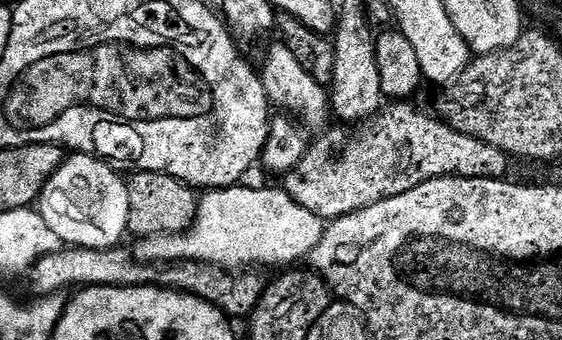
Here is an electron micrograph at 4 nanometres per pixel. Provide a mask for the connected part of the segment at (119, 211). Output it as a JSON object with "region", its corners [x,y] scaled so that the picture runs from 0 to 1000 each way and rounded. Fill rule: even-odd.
{"region":[[[128,450],[116,465],[75,556],[68,588],[71,635],[103,685],[109,718],[128,726],[158,726],[169,738],[194,738],[199,726],[215,724],[219,691],[230,688],[228,641],[231,638],[231,597],[228,579],[228,541],[206,518],[208,494],[194,485],[187,471],[169,456],[146,456]]]}

